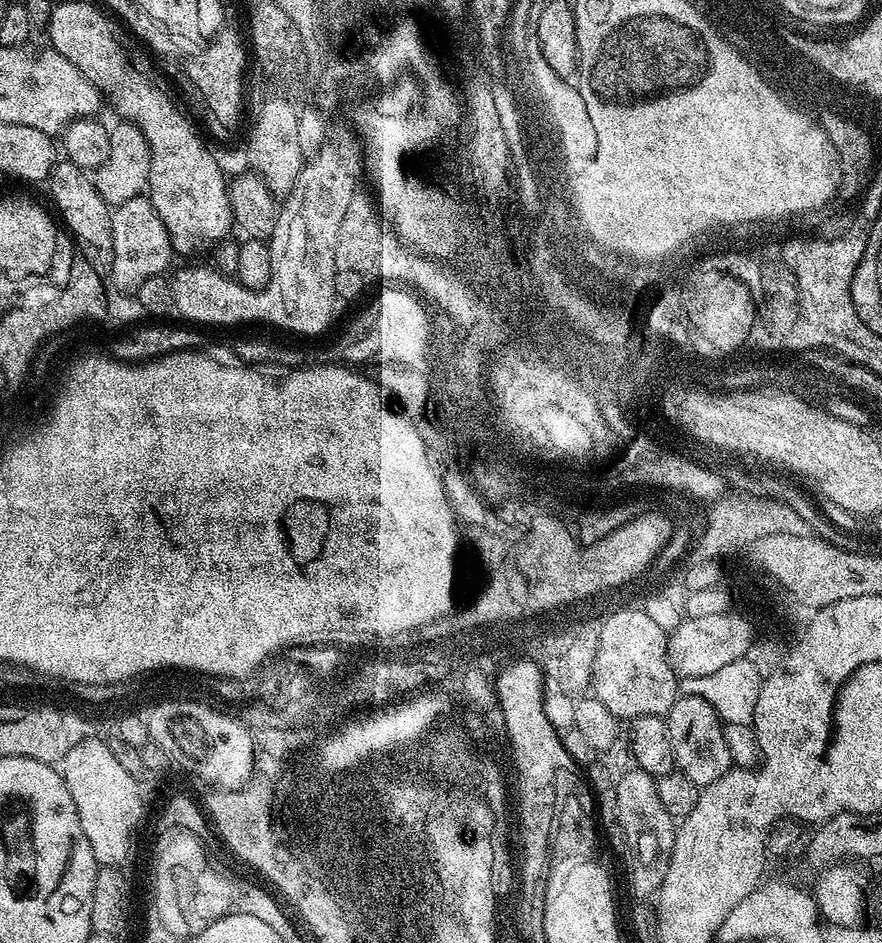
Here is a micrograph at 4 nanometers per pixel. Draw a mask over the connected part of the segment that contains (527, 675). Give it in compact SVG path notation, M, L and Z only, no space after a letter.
M512 659L507 661L509 664L497 674L496 678L494 676L494 684L500 689L500 695L503 697L504 711L510 712L513 748L517 752L517 769L520 771L520 795L514 800L523 812L524 847L527 853L524 872L528 872L528 884L532 884L532 888L528 888L528 904L532 904L532 908L536 908L536 896L540 896L540 892L536 892L536 888L540 888L540 883L543 881L542 872L545 869L543 843L551 815L552 775L561 761L560 753L554 750L555 741L560 737L560 733L553 726L544 705L543 670L535 659Z

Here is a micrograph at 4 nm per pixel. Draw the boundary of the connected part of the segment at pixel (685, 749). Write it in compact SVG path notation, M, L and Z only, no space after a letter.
M677 695L674 706L668 711L666 723L676 768L690 782L699 786L709 784L722 778L722 774L726 774L733 767L730 749L724 737L725 725L714 706L706 702L706 698Z

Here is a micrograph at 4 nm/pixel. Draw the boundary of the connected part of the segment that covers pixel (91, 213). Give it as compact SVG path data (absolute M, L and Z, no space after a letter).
M60 162L52 170L51 184L52 200L65 226L69 228L65 229L70 233L79 255L84 256L100 276L107 277L114 262L114 234L111 230L113 209L96 189L95 179L74 163Z

